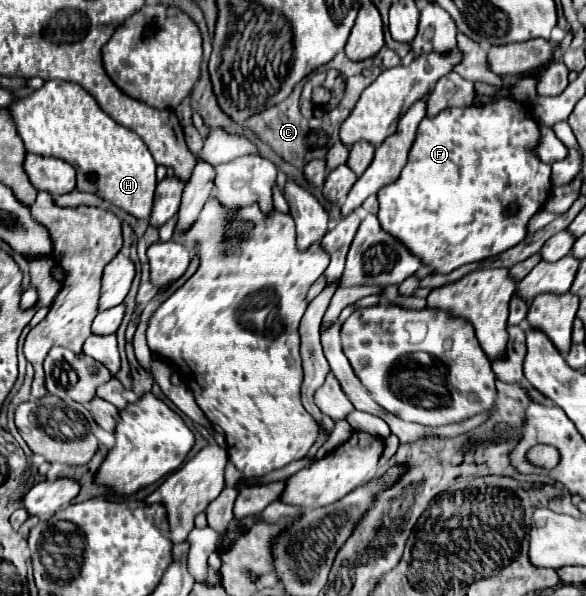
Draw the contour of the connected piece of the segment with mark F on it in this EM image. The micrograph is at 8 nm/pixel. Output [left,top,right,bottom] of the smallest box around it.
[377,97,551,275]

